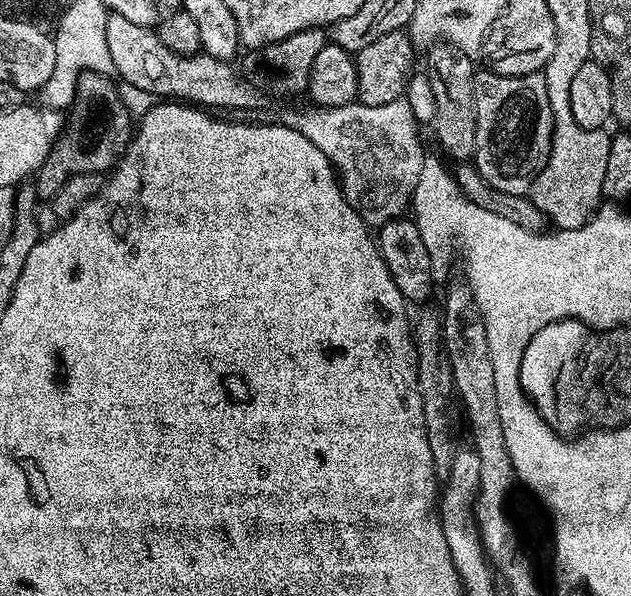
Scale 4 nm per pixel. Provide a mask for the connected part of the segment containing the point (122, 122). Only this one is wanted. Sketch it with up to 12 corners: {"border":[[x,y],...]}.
{"border":[[100,69],[76,76],[76,102],[35,176],[52,200],[79,173],[112,172],[134,116]]}

